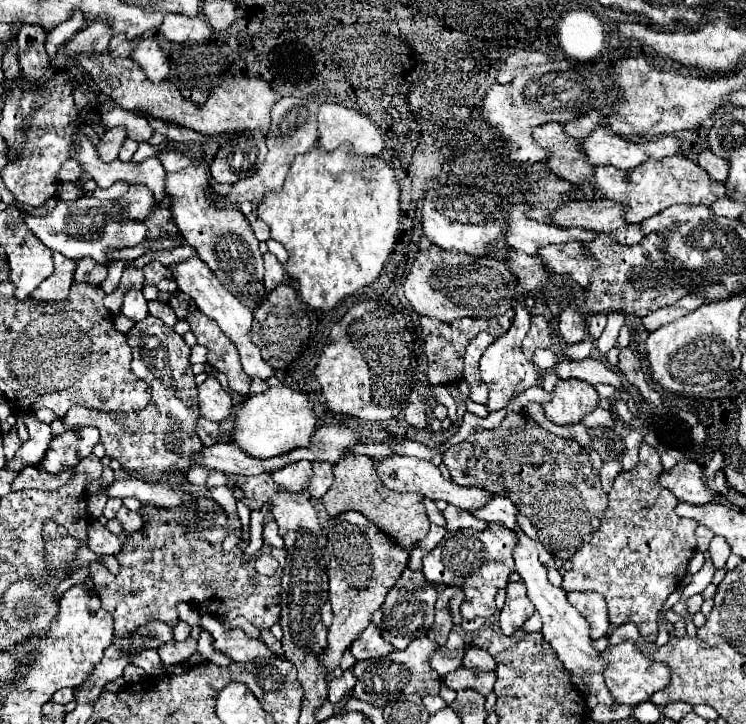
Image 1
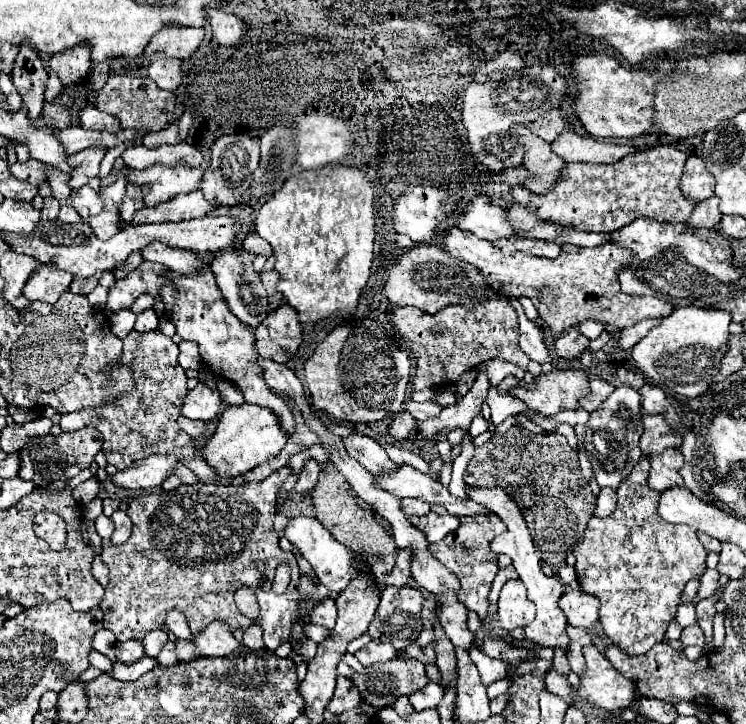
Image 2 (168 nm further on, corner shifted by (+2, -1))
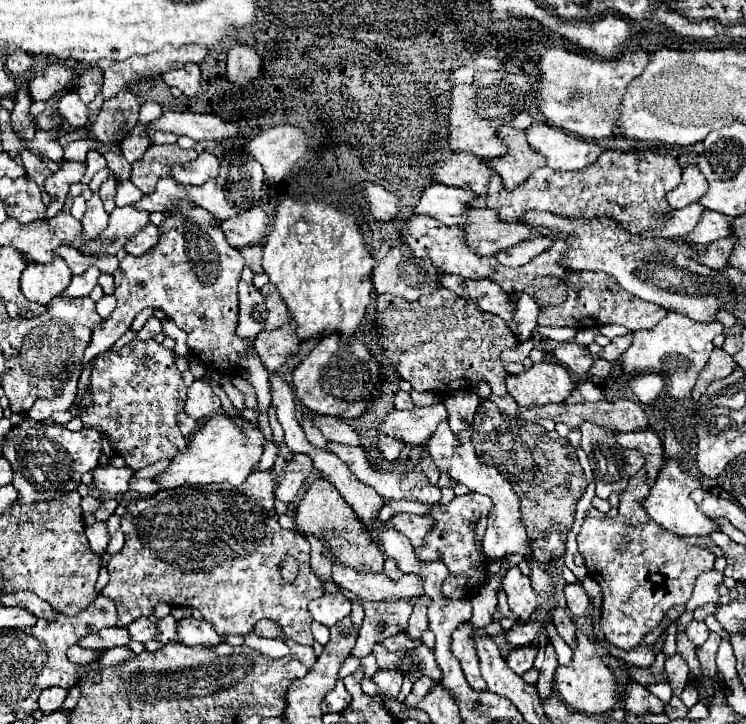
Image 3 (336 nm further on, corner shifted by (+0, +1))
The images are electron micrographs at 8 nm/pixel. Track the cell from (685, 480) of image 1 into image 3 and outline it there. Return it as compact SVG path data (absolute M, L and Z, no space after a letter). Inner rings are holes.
M641 428L641 430L633 430L633 432L617 432L615 438L623 448L635 448L637 452L643 454L643 458L645 458L643 468L647 470L647 482L651 486L657 478L657 472L665 464L663 444L661 444L659 436L651 428Z

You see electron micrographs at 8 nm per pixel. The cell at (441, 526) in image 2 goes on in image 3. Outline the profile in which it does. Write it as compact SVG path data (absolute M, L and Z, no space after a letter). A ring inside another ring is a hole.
M397 514L387 522L387 526L397 528L401 534L409 538L413 548L419 548L423 544L427 530L431 530L433 526L433 520L427 516L417 516L417 514Z

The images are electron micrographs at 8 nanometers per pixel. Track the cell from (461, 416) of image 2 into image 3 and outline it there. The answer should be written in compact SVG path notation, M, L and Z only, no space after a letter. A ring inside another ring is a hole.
M441 402L431 406L413 408L413 410L397 410L393 408L389 416L379 424L379 434L391 434L403 440L405 444L425 446L427 438L437 430L439 422L447 420L447 410Z

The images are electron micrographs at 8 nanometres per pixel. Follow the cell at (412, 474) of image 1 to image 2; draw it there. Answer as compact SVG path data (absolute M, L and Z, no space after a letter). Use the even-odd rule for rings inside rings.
M355 432L347 438L343 438L343 444L345 444L349 456L355 458L361 466L365 466L373 476L387 474L387 472L399 468L399 464L393 462L387 456L387 452L373 438L367 438L367 436Z

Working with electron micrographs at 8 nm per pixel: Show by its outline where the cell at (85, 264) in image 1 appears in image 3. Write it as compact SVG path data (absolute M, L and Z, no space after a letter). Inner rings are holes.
M89 266L83 274L79 276L73 276L69 288L65 288L63 296L67 298L81 298L81 296L89 296L89 292L95 288L97 284L97 278L99 278L99 270L95 266Z

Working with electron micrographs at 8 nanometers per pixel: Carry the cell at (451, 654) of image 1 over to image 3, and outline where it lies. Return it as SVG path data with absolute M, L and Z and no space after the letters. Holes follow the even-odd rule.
M397 634L397 636L391 636L383 642L385 648L389 648L389 651L396 652L399 650L411 650L411 648L416 648L417 642L407 638L405 634Z

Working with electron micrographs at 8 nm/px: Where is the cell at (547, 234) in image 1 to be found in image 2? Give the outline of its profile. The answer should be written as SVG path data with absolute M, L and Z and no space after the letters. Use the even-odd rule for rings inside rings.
M477 196L473 198L471 206L459 216L457 228L473 232L477 238L483 240L499 240L499 238L513 238L515 230L507 218L507 210L495 206L491 198Z

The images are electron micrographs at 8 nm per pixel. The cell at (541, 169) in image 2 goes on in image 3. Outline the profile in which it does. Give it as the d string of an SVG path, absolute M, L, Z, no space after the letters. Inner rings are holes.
M501 126L497 130L497 136L505 142L507 152L503 156L489 158L487 164L501 176L507 190L513 190L517 184L525 182L533 174L533 170L545 166L545 158L529 148L523 130Z

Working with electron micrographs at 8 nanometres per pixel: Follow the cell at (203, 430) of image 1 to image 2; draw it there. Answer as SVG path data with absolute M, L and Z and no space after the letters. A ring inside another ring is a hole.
M179 416L177 424L191 436L191 438L199 438L205 432L205 422L203 420L189 420L185 416Z

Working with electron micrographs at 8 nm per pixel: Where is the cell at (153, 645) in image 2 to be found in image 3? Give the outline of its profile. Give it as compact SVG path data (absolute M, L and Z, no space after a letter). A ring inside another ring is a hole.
M137 618L135 622L129 624L127 632L129 632L131 640L137 640L137 642L149 642L149 640L155 640L155 636L157 636L155 624L149 618Z

